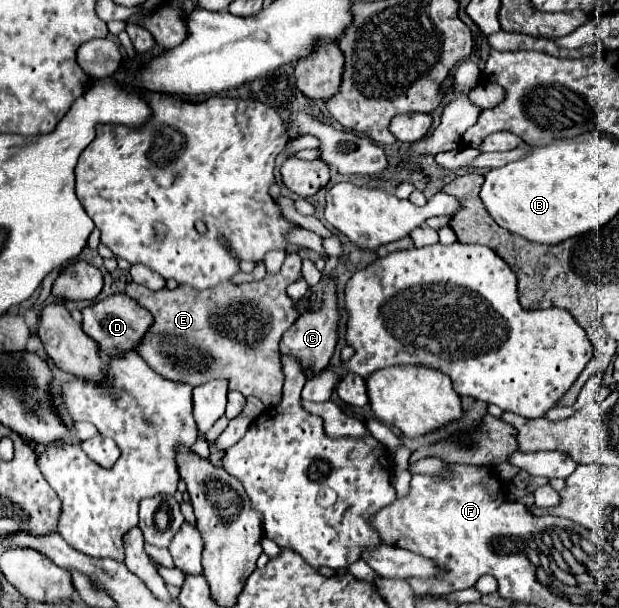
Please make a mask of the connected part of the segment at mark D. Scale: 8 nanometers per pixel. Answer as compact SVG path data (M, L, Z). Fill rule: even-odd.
M116 293L112 297L106 297L90 307L86 307L82 311L82 317L84 317L84 321L82 321L84 331L94 341L98 341L100 351L108 357L118 357L122 353L136 349L136 345L140 345L140 341L144 339L144 333L152 327L152 315L124 293Z

